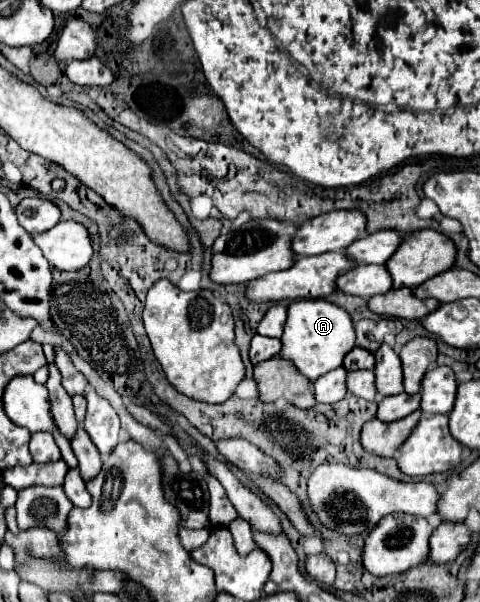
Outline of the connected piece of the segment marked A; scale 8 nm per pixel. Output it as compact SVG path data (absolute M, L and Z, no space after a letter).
M325 299L293 301L287 309L287 323L281 343L283 347L279 357L293 363L293 367L297 367L297 371L313 383L321 375L343 365L345 355L355 347L355 329L349 313Z

